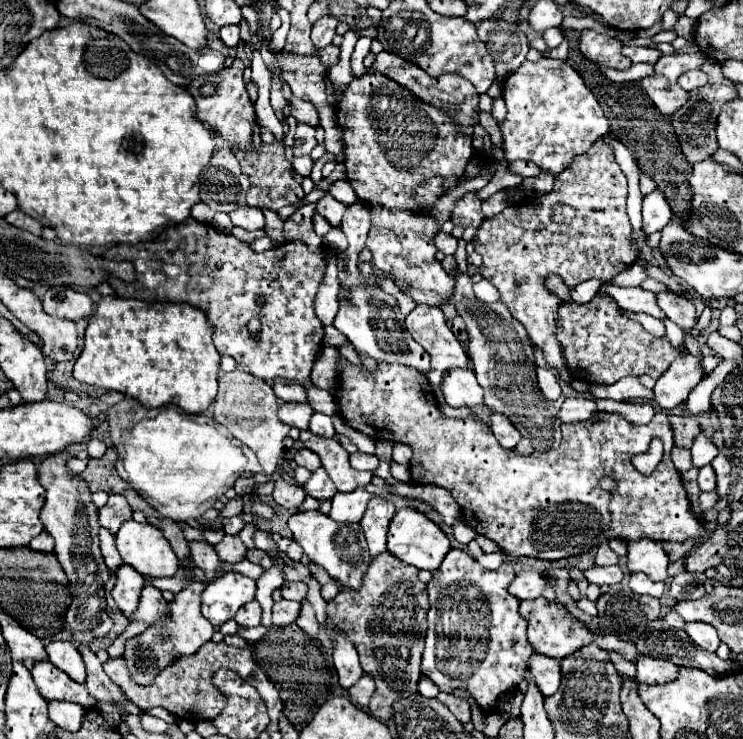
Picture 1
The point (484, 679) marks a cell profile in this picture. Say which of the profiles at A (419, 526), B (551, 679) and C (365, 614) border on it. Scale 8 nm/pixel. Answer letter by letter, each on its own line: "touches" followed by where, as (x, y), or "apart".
A: touches (442, 560)
B: touches (528, 659)
C: touches (426, 629)

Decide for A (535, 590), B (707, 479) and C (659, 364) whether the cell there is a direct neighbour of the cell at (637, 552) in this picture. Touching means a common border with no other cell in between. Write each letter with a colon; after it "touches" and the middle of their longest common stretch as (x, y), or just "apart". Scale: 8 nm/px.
A: apart
B: apart
C: apart

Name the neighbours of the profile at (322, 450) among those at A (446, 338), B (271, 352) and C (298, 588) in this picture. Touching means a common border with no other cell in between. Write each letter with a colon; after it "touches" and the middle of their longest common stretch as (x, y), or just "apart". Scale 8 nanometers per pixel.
A: apart
B: apart
C: apart

